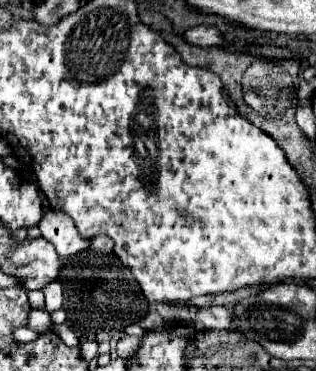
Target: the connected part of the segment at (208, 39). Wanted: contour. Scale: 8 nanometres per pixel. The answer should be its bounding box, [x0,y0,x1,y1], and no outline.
[182,26,224,46]

